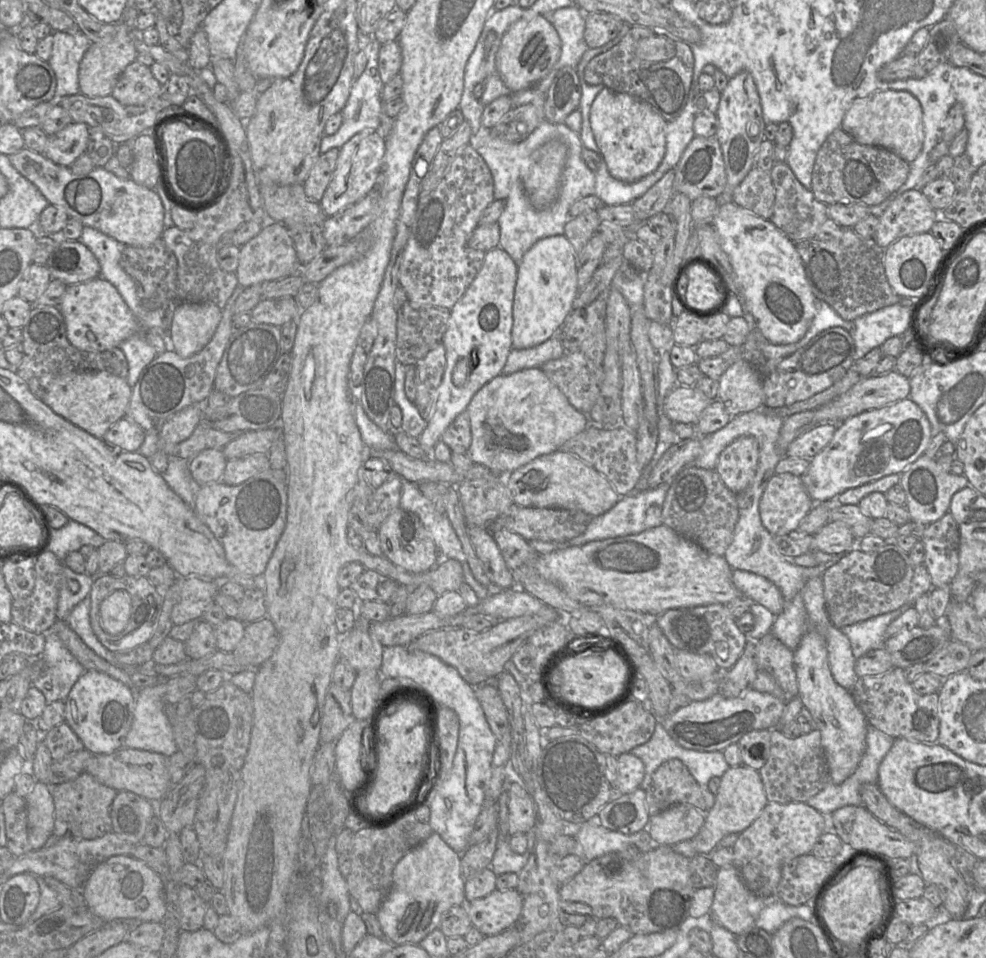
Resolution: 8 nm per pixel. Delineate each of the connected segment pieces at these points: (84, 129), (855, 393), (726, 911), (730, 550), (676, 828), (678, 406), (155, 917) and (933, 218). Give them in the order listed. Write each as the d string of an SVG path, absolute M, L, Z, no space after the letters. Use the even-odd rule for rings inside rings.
M72 122L48 137L43 155L55 164L69 167L86 152L90 128L84 123Z
M895 369L882 374L863 377L847 392L815 410L820 423L841 423L862 412L878 409L909 398L909 378Z
M734 865L721 867L718 869L715 895L710 909L710 918L713 923L727 929L732 934L740 935L756 927L758 916L767 904L767 901L770 900L764 900L748 890Z
M758 465L756 474L748 487L736 495L739 518L734 529L731 544L728 546L724 558L732 569L744 570L761 575L773 582L780 590L786 603L792 601L796 594L802 591L806 582L813 577L822 576L826 569L834 565L849 551L833 555L832 559L815 567L801 567L789 562L777 549L773 535L762 525L759 514L759 501L766 486L758 484Z
M677 804L650 816L646 831L659 845L673 846L695 838L705 822L705 813L691 804Z
M678 384L664 400L664 413L673 422L694 424L710 402L693 386Z
M115 855L99 863L81 888L86 907L106 923L163 922L167 916L164 898L165 879L144 862L130 855ZM147 900L147 907L139 909L137 903Z
M913 189L896 197L879 217L873 240L883 249L905 236L928 233L940 218L921 190Z

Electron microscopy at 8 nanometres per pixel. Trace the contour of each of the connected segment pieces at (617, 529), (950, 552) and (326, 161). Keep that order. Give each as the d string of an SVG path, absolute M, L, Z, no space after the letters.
M664 483L657 488L645 491L634 491L619 499L619 501L607 512L602 515L592 517L586 530L579 536L559 542L542 542L538 540L528 541L529 545L539 554L547 554L556 550L565 549L572 546L580 546L591 541L604 540L620 536L639 534L650 528L654 528L663 524L662 522L662 506L667 491L671 483Z
M948 511L937 521L928 524L920 540L925 549L923 564L929 572L933 588L949 587L959 570L960 547L960 531L951 513Z
M332 148L320 154L311 168L304 182L305 194L310 200L320 203L336 169L339 153L340 149Z

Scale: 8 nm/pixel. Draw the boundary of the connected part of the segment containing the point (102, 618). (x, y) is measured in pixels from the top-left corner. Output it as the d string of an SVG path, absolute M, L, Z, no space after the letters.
M116 590L106 596L100 604L99 622L109 635L121 633L130 618L131 596L126 590Z

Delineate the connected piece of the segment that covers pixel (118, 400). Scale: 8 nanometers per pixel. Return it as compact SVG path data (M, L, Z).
M106 371L70 372L55 378L41 399L52 411L96 438L124 418L132 395L127 379Z

